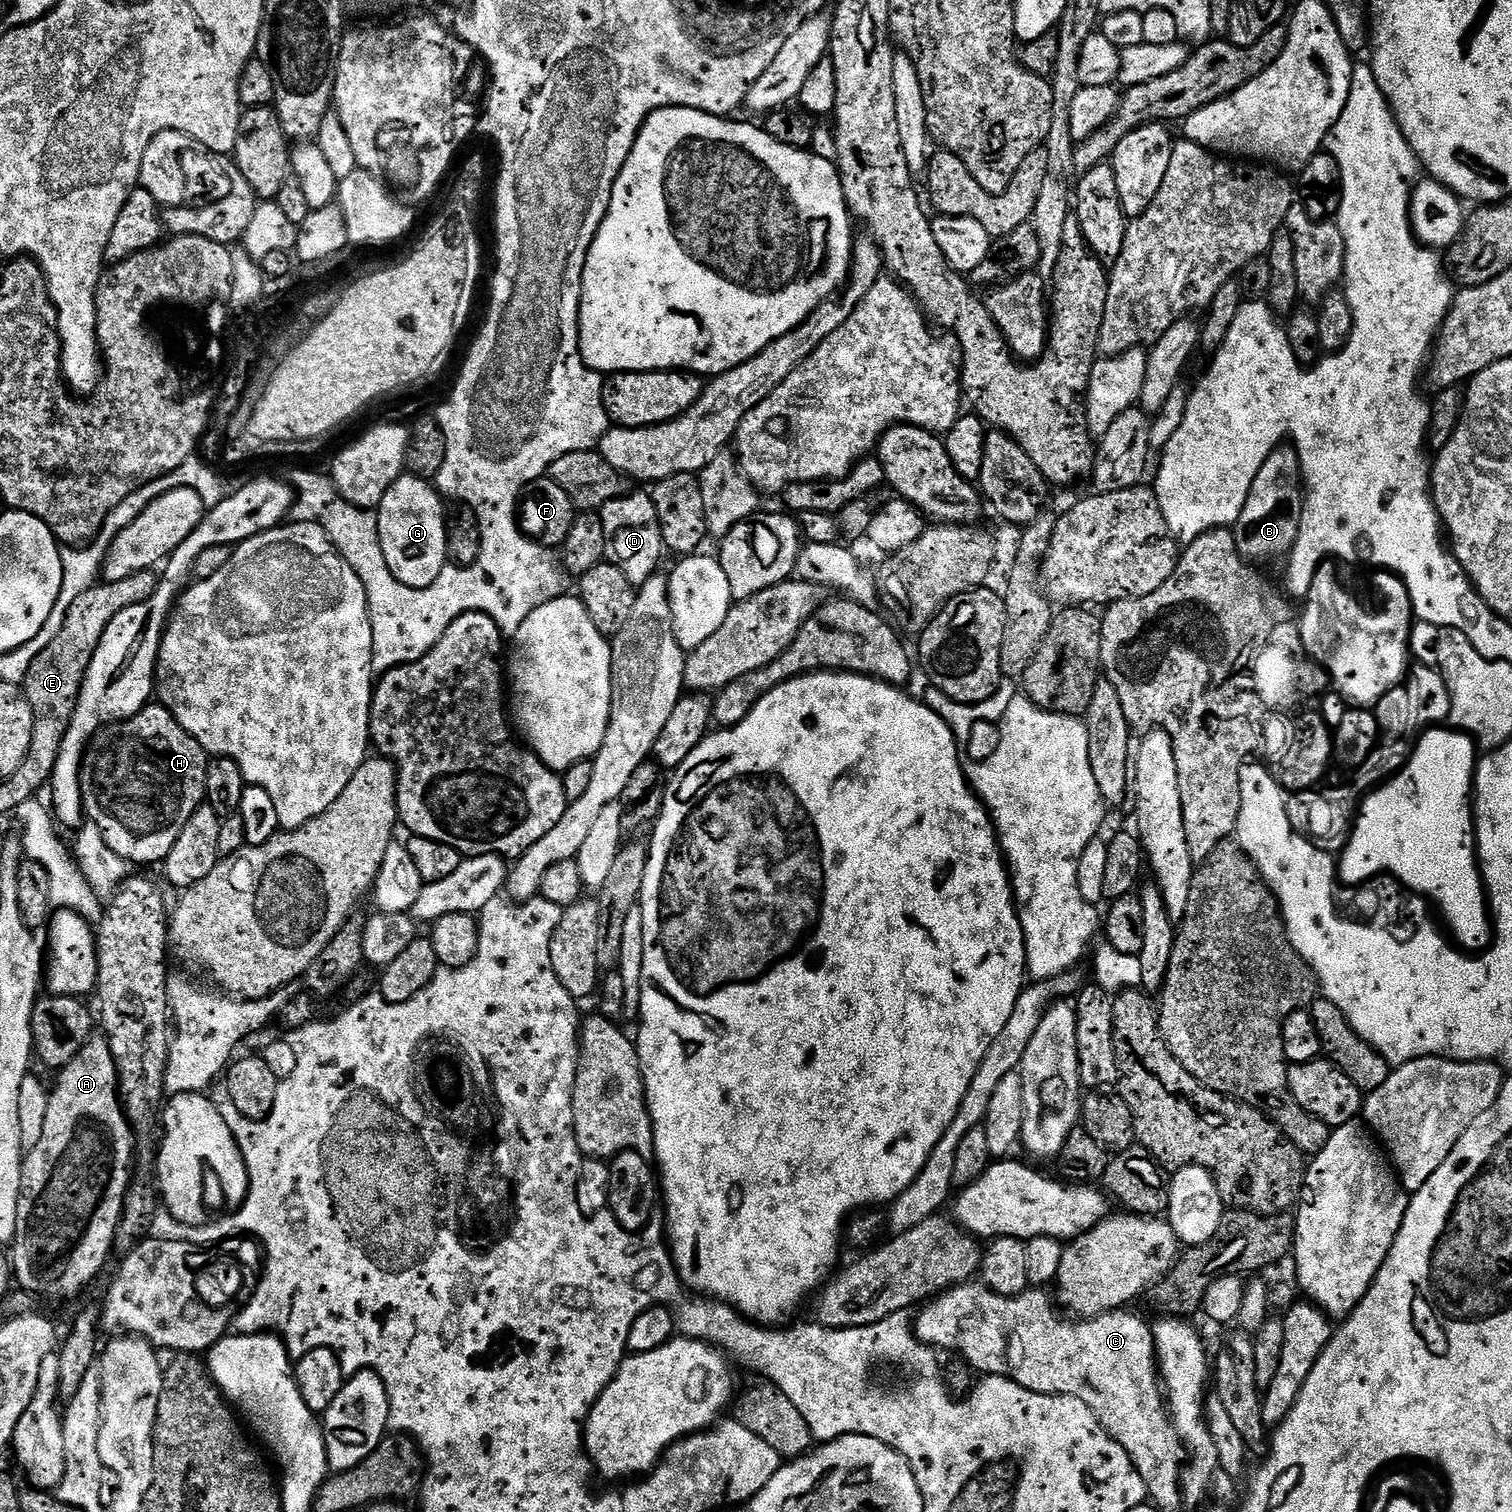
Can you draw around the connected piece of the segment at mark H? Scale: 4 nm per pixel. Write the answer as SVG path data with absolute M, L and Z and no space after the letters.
M150 702L138 714L128 720L119 720L99 732L84 754L80 767L80 789L87 819L102 834L106 846L114 850L129 865L159 865L174 850L182 826L190 822L190 814L205 803L206 770L209 753L170 714L170 710L159 702Z

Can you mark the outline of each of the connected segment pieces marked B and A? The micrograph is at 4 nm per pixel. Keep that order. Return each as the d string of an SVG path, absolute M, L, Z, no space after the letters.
M1295 447L1276 448L1262 462L1262 470L1258 470L1258 478L1254 478L1250 494L1246 494L1246 506L1242 506L1236 519L1234 535L1240 555L1253 566L1268 564L1279 556L1287 557L1296 547L1302 511L1301 463Z
M93 1038L78 1050L78 1054L66 1067L59 1069L56 1085L51 1085L48 1093L48 1105L46 1106L46 1127L42 1130L42 1138L38 1146L30 1150L24 1157L22 1166L22 1190L18 1198L18 1222L16 1223L16 1237L10 1245L10 1263L14 1273L14 1280L23 1291L32 1293L33 1297L45 1296L48 1300L72 1300L100 1271L108 1260L108 1255L114 1252L116 1243L116 1232L120 1228L120 1219L124 1213L124 1199L130 1185L133 1183L132 1160L134 1164L134 1153L138 1148L138 1136L131 1124L124 1108L120 1105L120 1093L116 1086L116 1067L112 1051L107 1039Z

